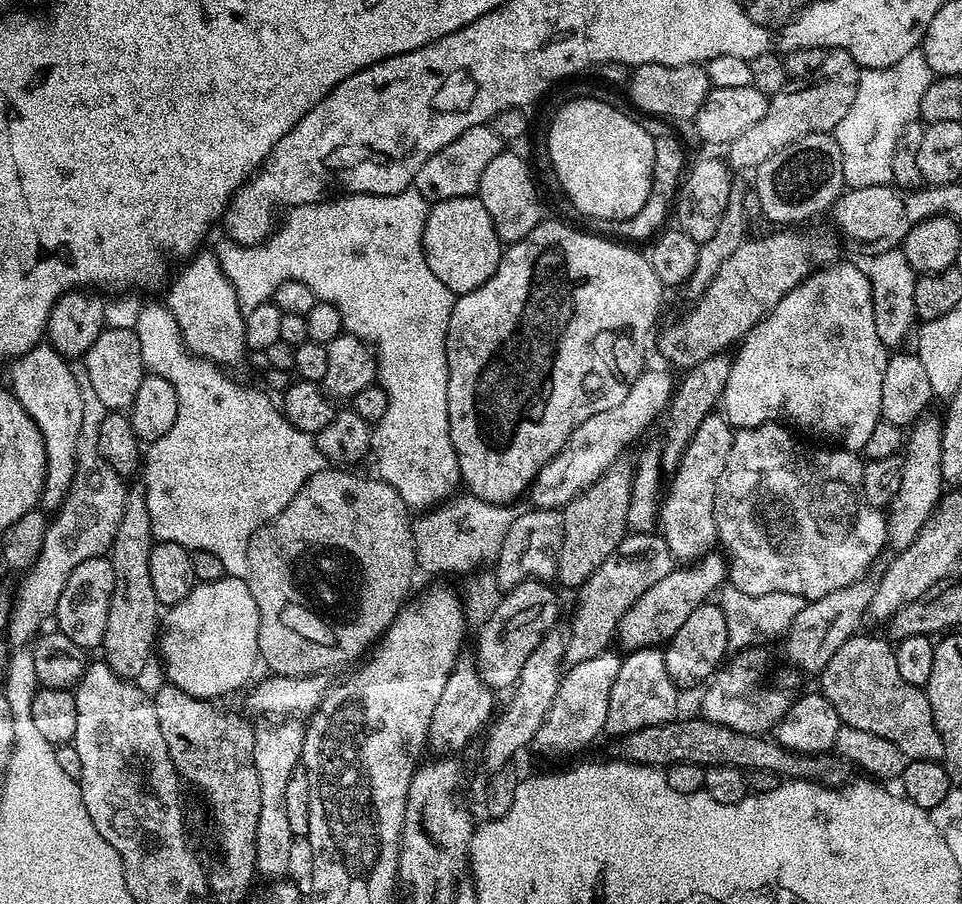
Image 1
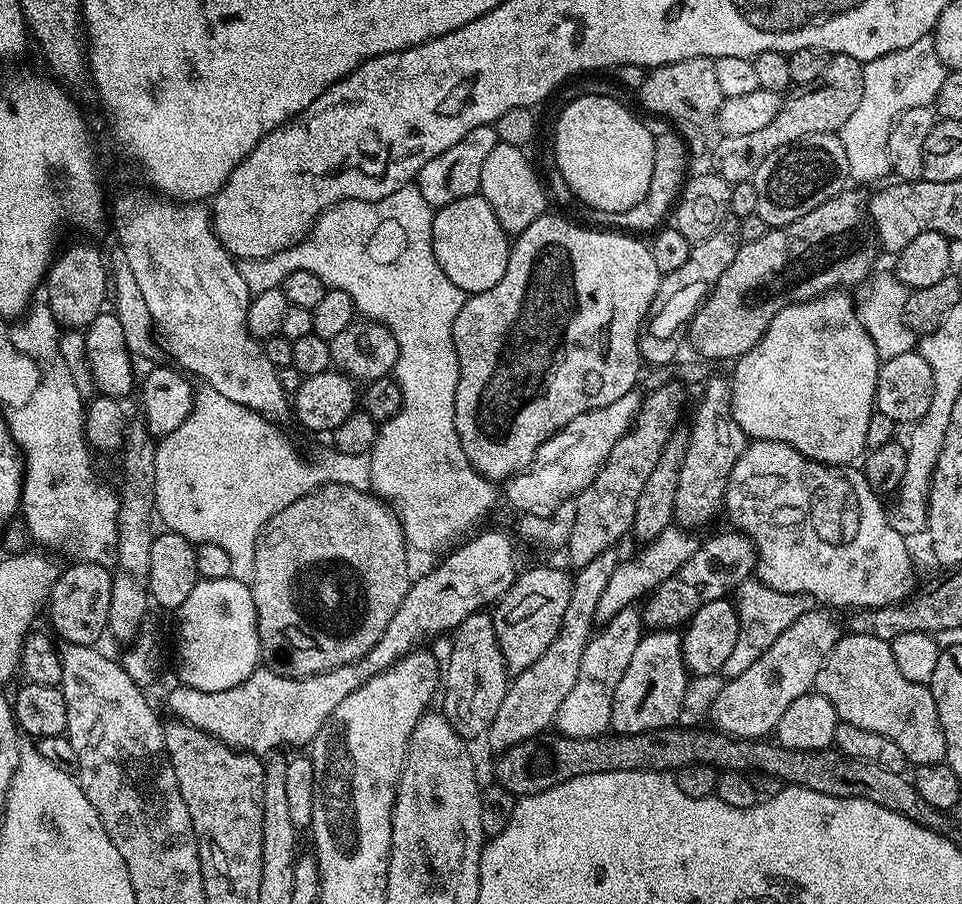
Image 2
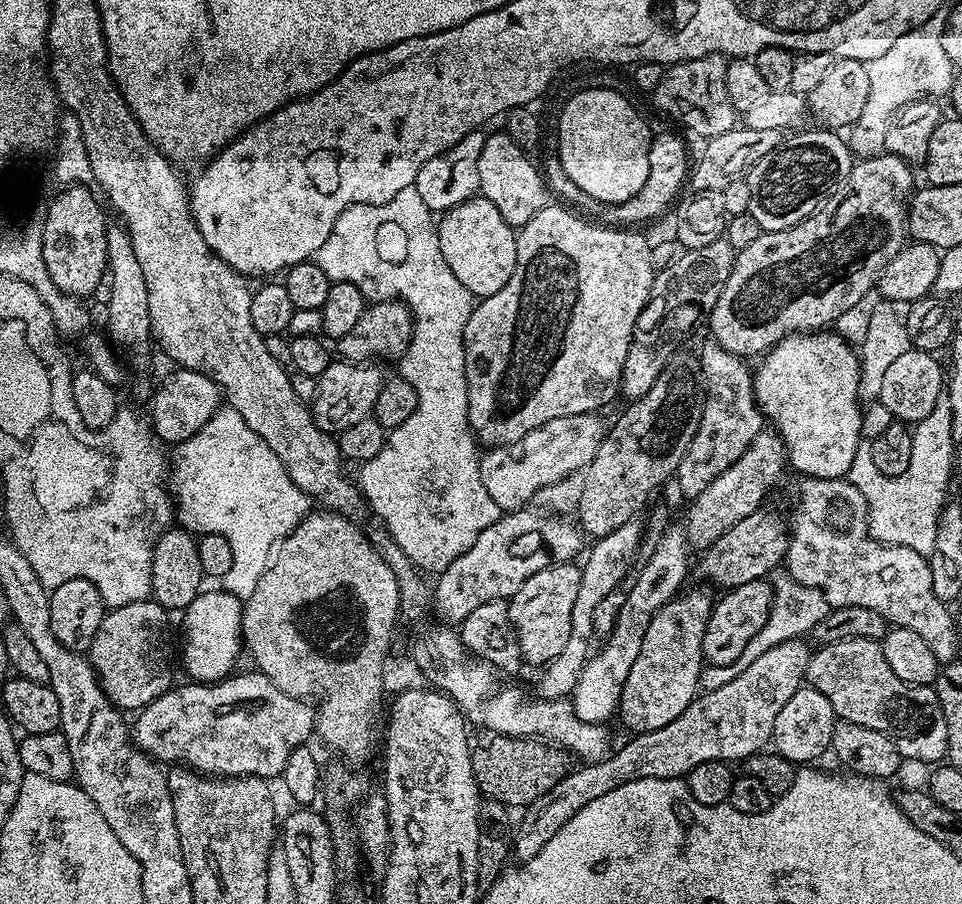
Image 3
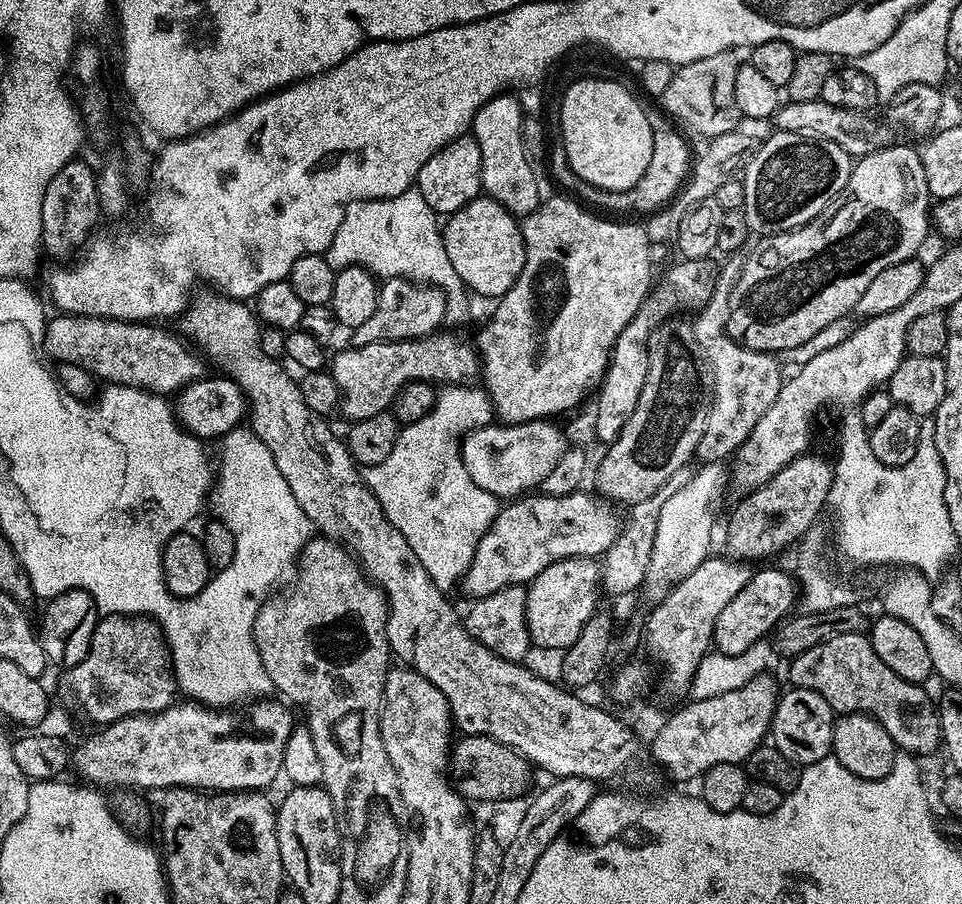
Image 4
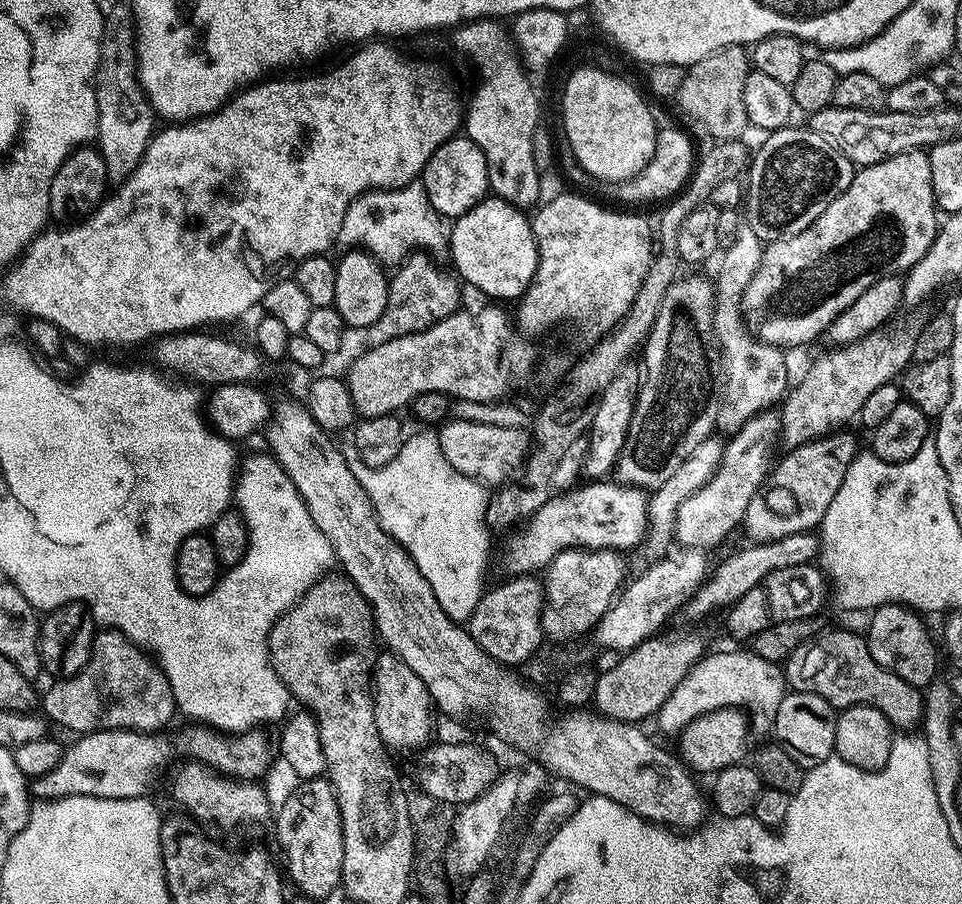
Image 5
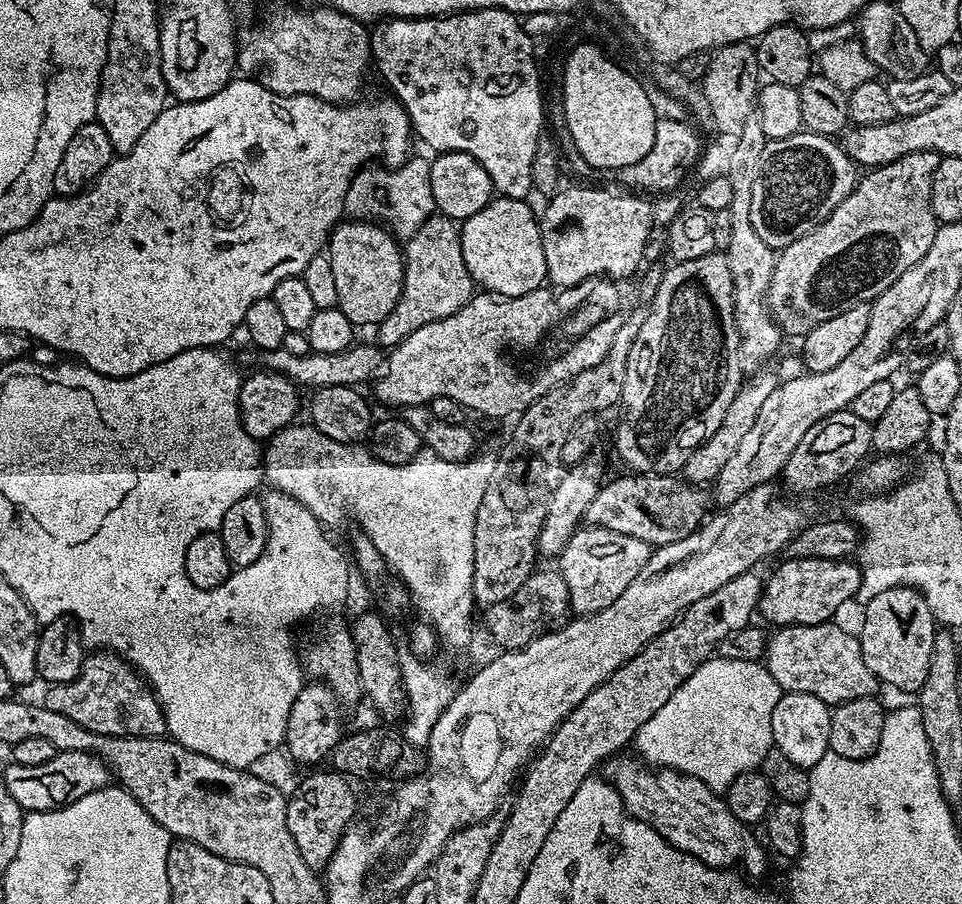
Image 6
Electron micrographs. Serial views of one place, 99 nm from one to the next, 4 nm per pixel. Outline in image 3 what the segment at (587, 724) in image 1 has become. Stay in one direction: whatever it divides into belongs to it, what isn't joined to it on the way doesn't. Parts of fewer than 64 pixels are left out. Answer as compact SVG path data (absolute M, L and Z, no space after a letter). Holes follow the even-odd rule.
M668 530L658 542L653 556L642 564L638 574L638 582L635 583L634 590L631 590L622 610L619 611L613 632L609 634L607 640L599 645L600 653L598 653L598 648L595 655L585 664L576 683L576 688L571 694L572 705L578 718L582 718L582 722L607 725L608 719L617 715L622 686L626 686L626 677L630 674L630 666L634 666L634 662L642 650L642 638L646 638L646 630L650 627L650 618L664 603L685 587L683 584L688 572L690 576L688 555L690 555L690 549L685 533Z

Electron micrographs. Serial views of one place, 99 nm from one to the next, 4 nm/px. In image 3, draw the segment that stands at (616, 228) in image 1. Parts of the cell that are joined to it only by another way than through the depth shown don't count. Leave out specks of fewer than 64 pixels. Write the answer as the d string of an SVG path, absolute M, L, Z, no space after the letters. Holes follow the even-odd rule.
M657 131L653 135L650 146L650 174L646 174L646 182L643 184L642 190L638 190L638 194L634 194L634 198L626 198L626 202L593 203L591 205L593 221L604 226L640 226L636 224L658 219L668 207L671 209L677 203L678 197L681 195L679 192L686 188L686 181L690 176L690 160L688 164L688 148L684 145L683 138L679 136L681 133L676 132Z

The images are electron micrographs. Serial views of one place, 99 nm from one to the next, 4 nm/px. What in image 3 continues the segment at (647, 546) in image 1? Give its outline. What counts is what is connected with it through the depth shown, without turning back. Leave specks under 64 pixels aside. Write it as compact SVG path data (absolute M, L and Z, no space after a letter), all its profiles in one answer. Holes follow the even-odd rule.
M775 430L760 432L758 438L750 442L746 454L742 454L742 458L734 462L734 466L722 470L722 474L718 474L718 478L714 478L714 482L710 482L710 486L706 486L706 490L702 490L702 494L695 496L689 503L692 504L688 508L688 528L686 527L689 549L708 548L718 542L718 538L722 538L722 534L726 534L730 526L738 526L742 518L750 518L750 514L761 511L763 504L760 503L779 482L780 475L784 472L784 464L786 468L788 463L788 450L784 447L784 439Z

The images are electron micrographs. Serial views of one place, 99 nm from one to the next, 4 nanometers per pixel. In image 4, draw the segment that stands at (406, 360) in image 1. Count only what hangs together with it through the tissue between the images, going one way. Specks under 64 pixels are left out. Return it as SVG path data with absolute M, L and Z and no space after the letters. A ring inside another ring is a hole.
M415 186L385 200L352 201L346 214L342 214L342 226L338 226L338 234L334 234L334 242L330 242L326 255L330 266L337 270L364 268L384 280L401 276L403 280L414 280L418 284L433 284L444 291L444 318L449 325L460 324L468 316L469 289L465 288L462 278L458 278L458 270L454 270L446 255L437 213ZM450 384L436 393L434 410L426 418L401 427L386 462L364 468L362 478L378 498L386 518L414 550L418 562L426 566L426 574L448 594L461 583L474 558L474 550L488 532L502 507L494 494L482 490L474 478L466 474L460 457L460 445L476 428L493 423L492 400L476 386Z

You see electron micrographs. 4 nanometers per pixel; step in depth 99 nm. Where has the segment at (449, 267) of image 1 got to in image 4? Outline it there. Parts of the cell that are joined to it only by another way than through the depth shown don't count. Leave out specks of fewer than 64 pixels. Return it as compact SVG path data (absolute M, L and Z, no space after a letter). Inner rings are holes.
M481 194L443 221L444 245L458 278L465 288L480 296L499 298L514 286L524 265L524 234L522 224L511 212L507 212L497 200Z

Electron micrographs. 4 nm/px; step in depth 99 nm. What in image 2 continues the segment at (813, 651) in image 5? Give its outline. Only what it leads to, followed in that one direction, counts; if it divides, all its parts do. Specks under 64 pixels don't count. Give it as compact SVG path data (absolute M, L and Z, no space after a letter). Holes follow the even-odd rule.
M844 634L834 646L834 650L830 650L830 654L826 658L826 662L822 662L822 670L818 670L818 678L814 685L815 691L819 695L824 696L830 702L830 706L834 706L837 721L849 724L850 726L862 726L862 730L874 730L874 734L882 734L882 738L890 738L890 742L895 742L902 749L902 754L906 754L909 765L919 766L922 764L938 764L946 757L946 738L942 734L942 722L938 718L938 706L934 706L934 698L929 685L919 684L918 682L909 682L898 670L898 666L894 662L894 650L891 643L882 638L874 638L870 634Z

